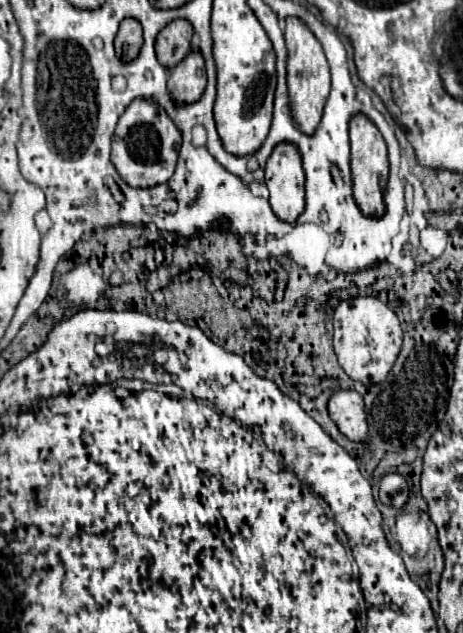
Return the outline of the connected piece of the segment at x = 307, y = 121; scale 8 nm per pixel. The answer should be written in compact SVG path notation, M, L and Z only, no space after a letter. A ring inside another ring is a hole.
M288 17L284 35L286 35L286 47L288 47L288 61L286 61L288 77L286 79L288 79L288 95L290 95L290 113L292 113L294 125L304 135L312 135L322 119L322 109L330 91L328 61L324 57L322 45L300 19Z

